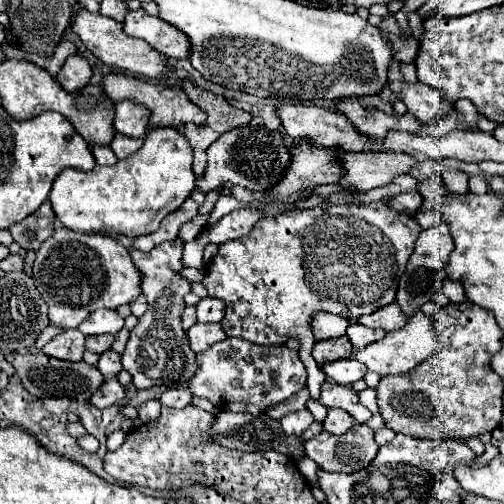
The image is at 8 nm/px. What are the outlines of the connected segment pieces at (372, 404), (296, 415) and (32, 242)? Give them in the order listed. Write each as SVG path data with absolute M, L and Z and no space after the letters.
M364 389L364 391L360 391L358 393L358 397L360 397L360 403L364 405L364 407L368 407L372 413L378 413L378 405L376 405L376 391L374 389Z
M302 409L302 411L294 411L294 413L288 413L280 419L282 423L282 429L286 435L302 435L304 429L314 421L312 413L308 409Z
M46 201L36 213L32 213L22 223L10 227L14 241L24 249L38 249L54 231L54 211L50 201Z

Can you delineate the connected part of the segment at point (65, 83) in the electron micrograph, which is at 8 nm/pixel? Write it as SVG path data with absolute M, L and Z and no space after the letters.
M74 53L72 57L66 59L64 67L62 67L60 73L56 75L56 81L58 81L66 91L76 91L76 89L88 85L90 77L92 77L90 63L86 61L84 55Z

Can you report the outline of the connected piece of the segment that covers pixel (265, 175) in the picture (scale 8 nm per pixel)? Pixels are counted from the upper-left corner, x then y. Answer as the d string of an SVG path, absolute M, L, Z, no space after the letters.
M246 125L224 133L208 147L208 165L204 175L198 179L198 189L202 193L208 193L230 185L242 185L254 193L266 193L282 179L290 163L292 153L280 131Z

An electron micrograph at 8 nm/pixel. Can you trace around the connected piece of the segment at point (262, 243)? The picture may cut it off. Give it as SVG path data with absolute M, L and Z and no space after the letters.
M382 201L370 205L322 203L312 209L294 209L278 217L260 219L246 237L222 243L218 255L206 265L208 275L204 277L204 287L210 297L218 297L226 303L226 315L220 323L228 337L242 337L258 345L284 345L290 337L300 339L300 359L308 369L306 385L312 399L320 401L320 387L326 377L314 357L306 355L315 343L310 315L314 311L328 311L346 319L356 319L358 315L378 311L392 303L398 287L392 273L404 273L418 233L420 225L412 215L396 213Z

